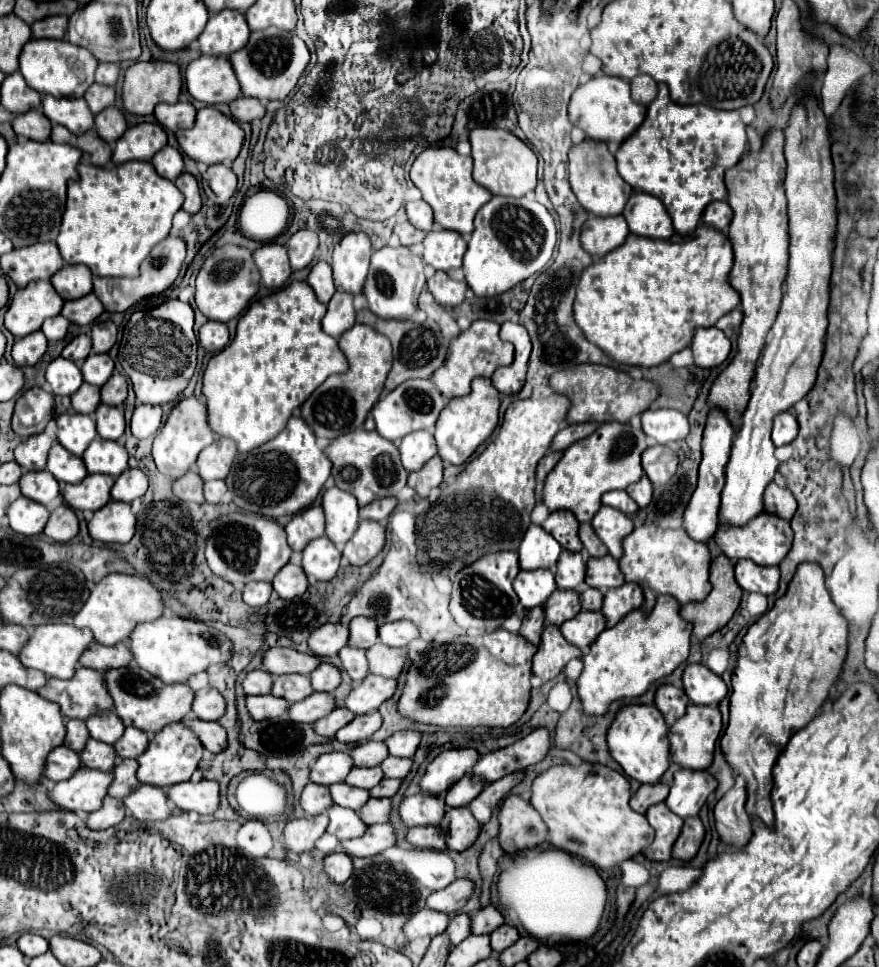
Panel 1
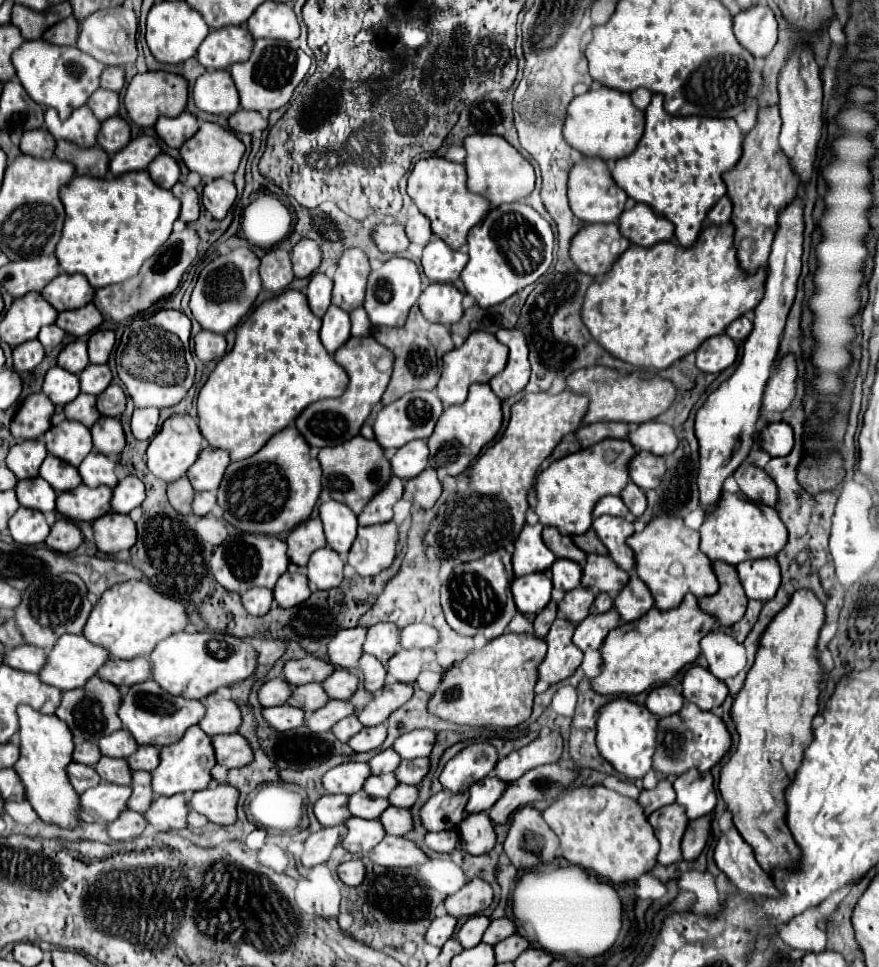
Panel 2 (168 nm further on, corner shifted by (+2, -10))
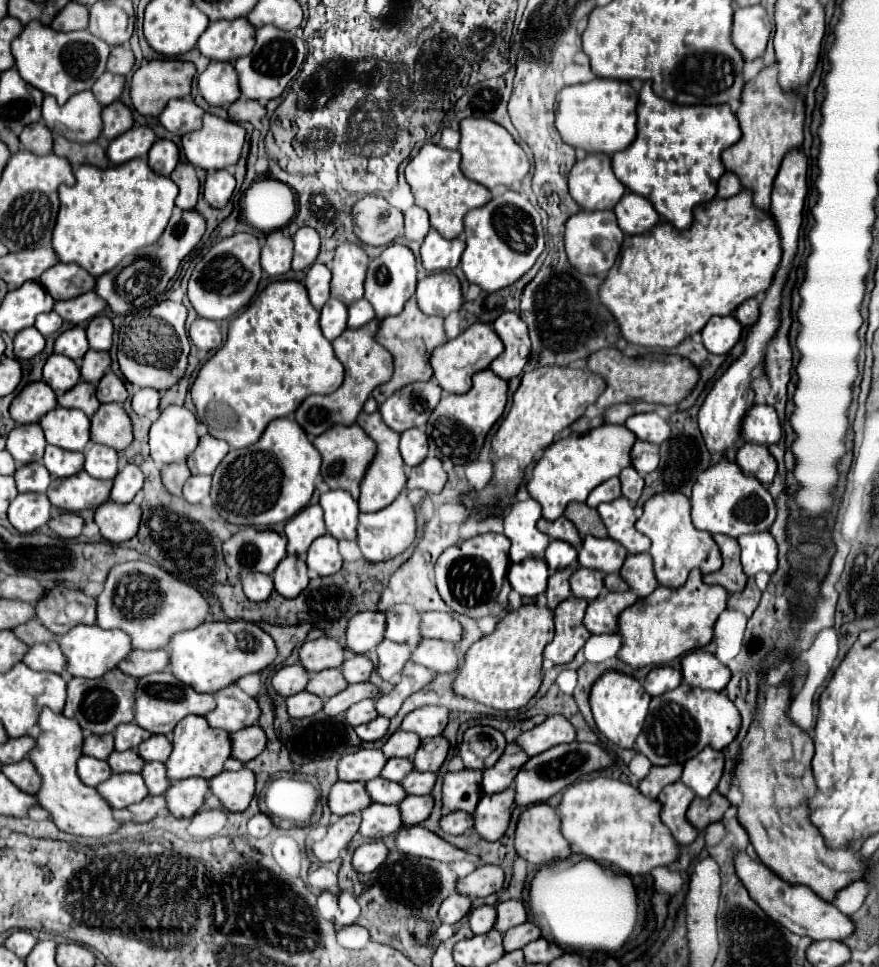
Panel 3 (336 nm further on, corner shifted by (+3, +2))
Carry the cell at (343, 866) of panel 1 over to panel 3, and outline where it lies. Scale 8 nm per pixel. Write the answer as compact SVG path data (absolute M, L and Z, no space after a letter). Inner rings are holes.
M381 841L363 843L353 853L353 869L357 873L373 873L387 857L387 847Z

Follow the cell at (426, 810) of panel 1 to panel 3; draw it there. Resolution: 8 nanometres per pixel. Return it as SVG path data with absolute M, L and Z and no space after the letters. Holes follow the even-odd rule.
M461 769L449 771L443 777L441 803L447 811L473 813L477 801L481 799L481 771Z

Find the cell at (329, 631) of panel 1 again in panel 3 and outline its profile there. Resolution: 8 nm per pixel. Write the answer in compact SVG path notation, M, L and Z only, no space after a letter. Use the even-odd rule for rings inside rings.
M379 611L357 613L347 623L347 649L353 653L367 653L383 639L385 615Z

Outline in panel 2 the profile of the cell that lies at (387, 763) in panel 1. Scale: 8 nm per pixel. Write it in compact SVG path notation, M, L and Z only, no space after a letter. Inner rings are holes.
M420 757L420 759L412 759L412 761L402 761L400 767L394 771L394 775L398 777L400 783L420 785L428 771L430 771L430 759Z

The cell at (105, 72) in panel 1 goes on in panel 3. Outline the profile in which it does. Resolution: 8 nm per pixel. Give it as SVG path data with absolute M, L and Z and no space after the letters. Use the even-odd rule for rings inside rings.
M113 47L109 61L107 61L107 71L117 73L117 75L127 75L133 67L133 53L129 47Z

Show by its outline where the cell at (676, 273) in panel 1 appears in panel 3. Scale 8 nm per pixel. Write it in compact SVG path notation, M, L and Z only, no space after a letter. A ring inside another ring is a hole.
M741 191L729 199L713 199L697 205L695 219L689 229L677 231L667 221L657 223L645 235L629 235L623 241L617 265L609 269L601 283L599 297L605 309L613 313L621 335L635 345L673 349L689 335L701 331L713 315L733 315L733 311L751 297L767 291L781 261L781 245L777 227L769 213L753 207L749 191Z

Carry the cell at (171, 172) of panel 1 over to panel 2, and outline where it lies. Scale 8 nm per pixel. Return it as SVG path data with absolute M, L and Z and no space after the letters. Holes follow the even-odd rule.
M160 153L148 167L148 173L150 177L164 189L172 189L174 183L178 181L180 177L180 167L176 163L176 159L172 159L170 155L166 153Z

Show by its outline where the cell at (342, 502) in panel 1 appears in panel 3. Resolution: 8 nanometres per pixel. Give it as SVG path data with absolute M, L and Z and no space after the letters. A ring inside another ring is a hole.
M343 489L327 491L321 495L321 507L325 511L327 533L335 539L355 539L357 533L357 501Z

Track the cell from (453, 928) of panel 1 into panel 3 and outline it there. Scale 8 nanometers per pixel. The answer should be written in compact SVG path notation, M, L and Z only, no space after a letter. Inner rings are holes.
M483 905L483 907L477 907L469 913L469 927L475 935L483 935L483 933L489 933L495 925L495 917L497 917L497 911L495 907L489 907L489 905Z

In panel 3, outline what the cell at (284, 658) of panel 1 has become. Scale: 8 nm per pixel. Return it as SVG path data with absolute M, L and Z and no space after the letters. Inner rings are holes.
M321 637L317 641L305 641L299 647L299 665L309 673L337 667L343 663L343 657L345 657L343 647L329 637Z

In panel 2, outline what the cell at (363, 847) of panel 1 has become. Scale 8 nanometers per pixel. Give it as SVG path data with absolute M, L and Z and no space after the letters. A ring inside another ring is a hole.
M386 835L384 841L374 847L370 859L384 867L414 867L428 861L424 851L414 841L390 835Z

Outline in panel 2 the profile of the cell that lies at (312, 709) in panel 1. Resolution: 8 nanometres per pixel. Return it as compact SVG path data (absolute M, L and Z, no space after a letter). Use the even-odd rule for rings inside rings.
M330 699L322 709L310 713L306 717L306 725L310 727L310 731L314 733L324 733L330 731L340 719L352 715L356 709L350 701L338 701L338 699Z

